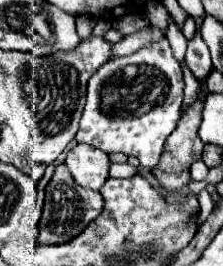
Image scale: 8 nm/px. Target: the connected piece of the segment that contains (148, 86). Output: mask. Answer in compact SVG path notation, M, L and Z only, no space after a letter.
M167 39L147 43L129 57L109 59L87 87L87 105L77 131L77 143L93 145L105 153L125 153L139 157L145 169L159 163L165 139L181 119L183 69L173 57Z

